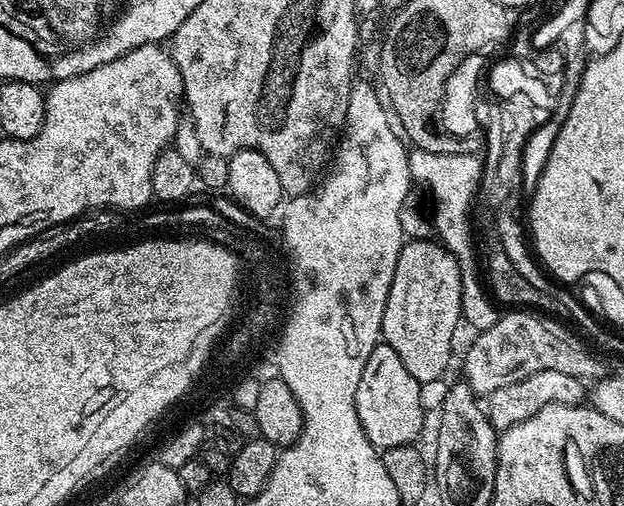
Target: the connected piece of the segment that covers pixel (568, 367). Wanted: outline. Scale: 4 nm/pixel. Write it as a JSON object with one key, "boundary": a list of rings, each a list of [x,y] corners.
{"boundary":[[[527,308],[507,312],[500,315],[497,324],[478,333],[465,354],[462,375],[474,394],[487,398],[491,392],[535,372],[566,373],[567,376],[589,382],[606,377],[604,364],[583,344],[584,339],[577,332],[576,335],[565,325],[549,318],[553,316],[543,317]]]}

